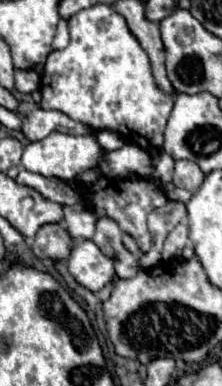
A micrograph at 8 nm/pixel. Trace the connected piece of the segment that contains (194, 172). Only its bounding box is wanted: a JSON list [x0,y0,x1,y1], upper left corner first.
[174,160,204,190]

